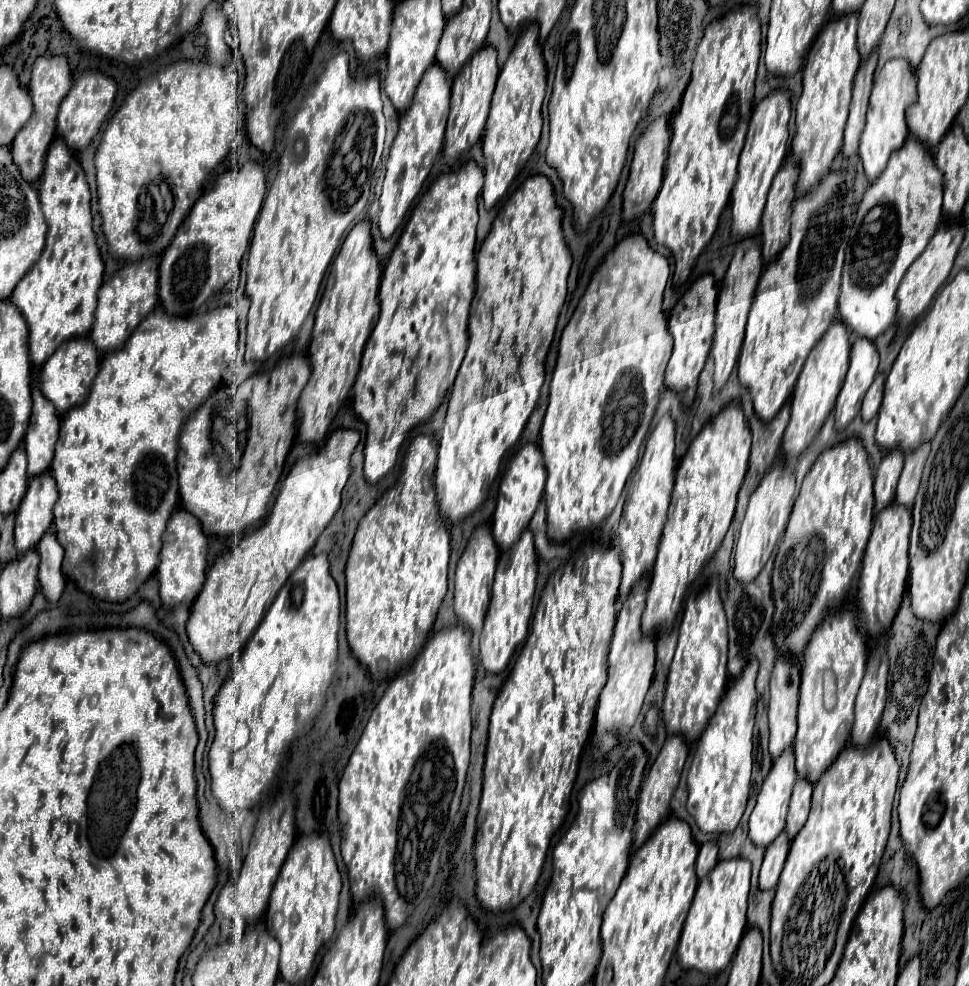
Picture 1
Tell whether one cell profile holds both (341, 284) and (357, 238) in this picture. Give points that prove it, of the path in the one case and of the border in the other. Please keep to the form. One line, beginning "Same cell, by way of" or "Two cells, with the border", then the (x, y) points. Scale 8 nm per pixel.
Same cell, by way of (355, 259), (357, 249)

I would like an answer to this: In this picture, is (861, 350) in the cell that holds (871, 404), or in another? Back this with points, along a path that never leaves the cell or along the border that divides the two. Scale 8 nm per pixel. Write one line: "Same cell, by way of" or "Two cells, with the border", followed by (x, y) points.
Two cells, with the border (859, 417), (859, 412), (861, 411), (864, 395), (866, 395), (868, 389), (870, 388), (870, 385), (872, 385), (872, 383), (874, 382), (877, 372)

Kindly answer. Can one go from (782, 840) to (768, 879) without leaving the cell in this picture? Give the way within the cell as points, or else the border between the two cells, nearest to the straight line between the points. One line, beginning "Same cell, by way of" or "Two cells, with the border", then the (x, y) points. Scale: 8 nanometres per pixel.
Same cell, by way of (773, 875)

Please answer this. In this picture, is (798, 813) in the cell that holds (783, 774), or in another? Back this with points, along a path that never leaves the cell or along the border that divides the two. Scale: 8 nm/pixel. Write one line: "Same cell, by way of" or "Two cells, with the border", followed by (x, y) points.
Two cells, with the border (785, 830), (787, 812), (790, 807), (790, 799), (792, 798), (792, 789), (794, 783), (796, 782), (797, 776)

